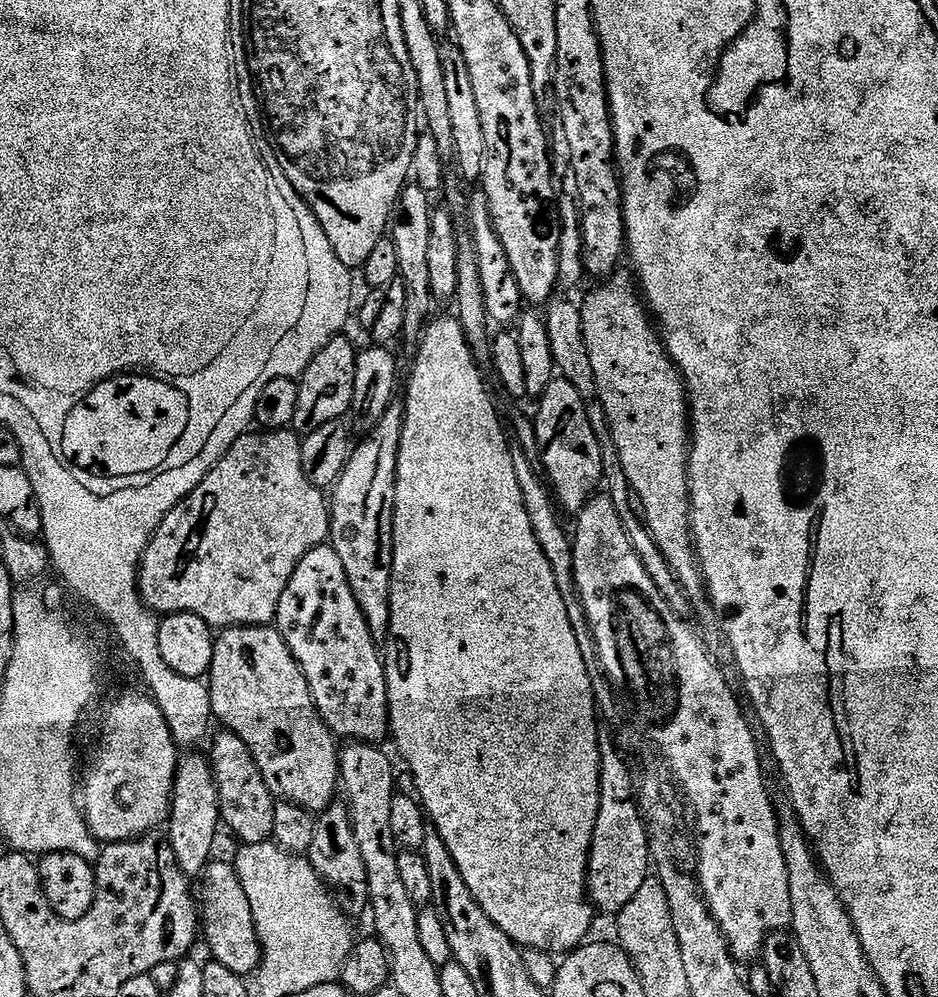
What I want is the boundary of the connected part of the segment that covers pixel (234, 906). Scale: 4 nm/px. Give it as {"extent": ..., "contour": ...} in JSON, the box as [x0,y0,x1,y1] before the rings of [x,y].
{"extent":[198,859,260,977],"contour":[[[213,859],[204,869],[200,882],[198,912],[202,917],[202,940],[212,951],[211,959],[226,966],[226,970],[234,970],[234,974],[251,977],[251,972],[253,975],[260,966],[260,939],[250,910],[250,898],[246,898],[246,890],[242,890],[235,863]]]}

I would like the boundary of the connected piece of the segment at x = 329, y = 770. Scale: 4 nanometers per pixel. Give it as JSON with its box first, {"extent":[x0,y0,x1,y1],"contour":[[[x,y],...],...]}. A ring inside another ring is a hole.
{"extent":[206,624,341,814],"contour":[[[251,624],[223,629],[215,637],[215,642],[212,670],[206,680],[212,692],[213,717],[219,723],[221,720],[227,731],[238,734],[238,738],[250,746],[250,754],[254,754],[254,762],[258,762],[266,786],[277,801],[297,804],[313,814],[323,812],[337,799],[341,783],[340,752],[336,748],[338,740],[316,709],[310,686],[282,634],[272,626]]]}

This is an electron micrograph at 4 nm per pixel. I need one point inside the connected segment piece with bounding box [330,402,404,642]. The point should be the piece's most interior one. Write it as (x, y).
(361, 510)

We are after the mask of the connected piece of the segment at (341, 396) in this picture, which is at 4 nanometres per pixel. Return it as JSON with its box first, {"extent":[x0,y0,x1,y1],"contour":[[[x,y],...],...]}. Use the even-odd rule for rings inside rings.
{"extent":[291,334,358,434],"contour":[[[341,334],[333,338],[333,340],[312,359],[310,366],[305,370],[303,376],[299,377],[300,393],[298,394],[298,410],[294,410],[294,418],[291,422],[291,427],[295,429],[297,433],[307,434],[313,432],[322,426],[326,426],[330,422],[344,418],[346,414],[349,415],[352,399],[354,398],[354,374],[356,373],[358,348],[355,348],[346,337],[347,335]]]}

